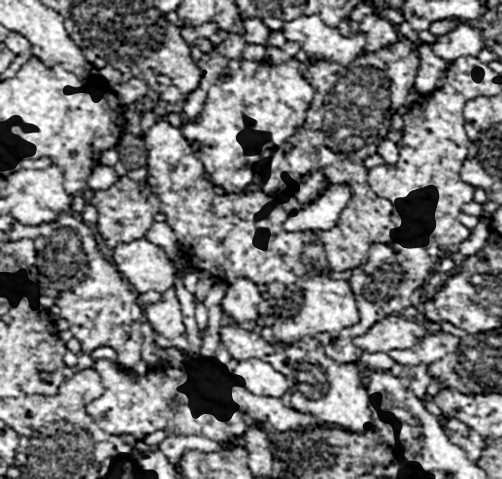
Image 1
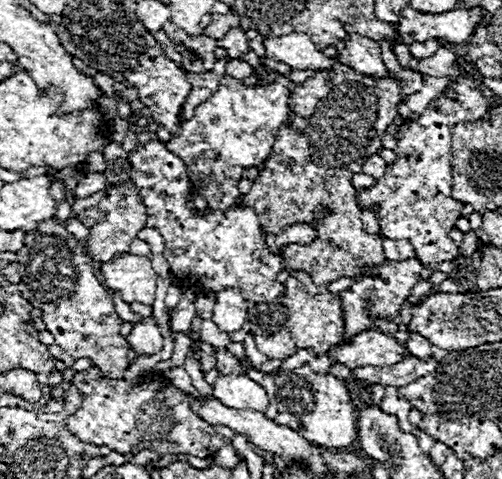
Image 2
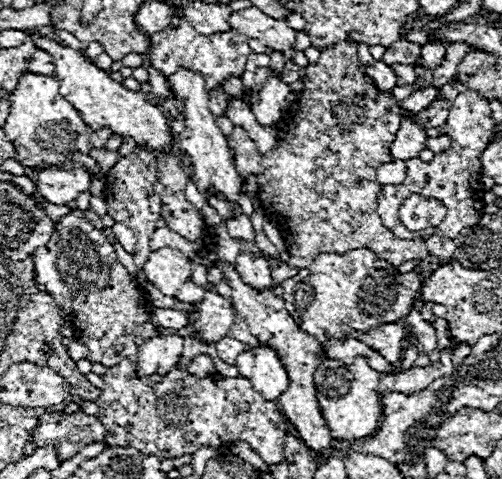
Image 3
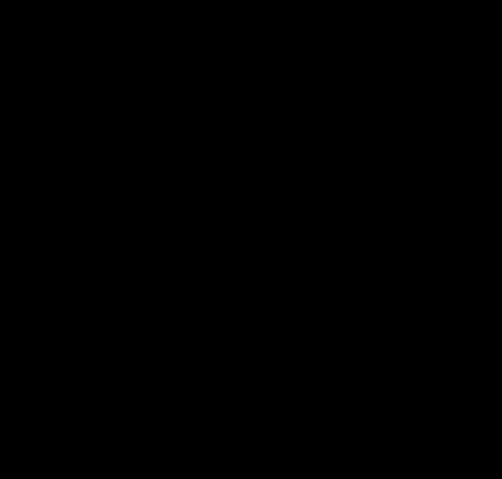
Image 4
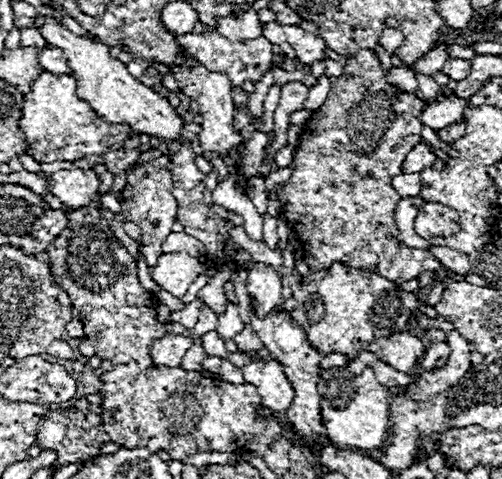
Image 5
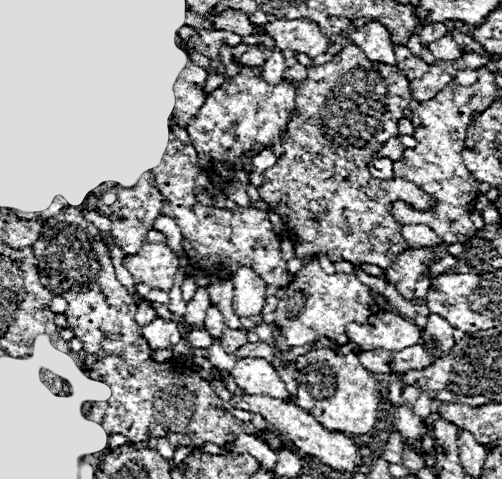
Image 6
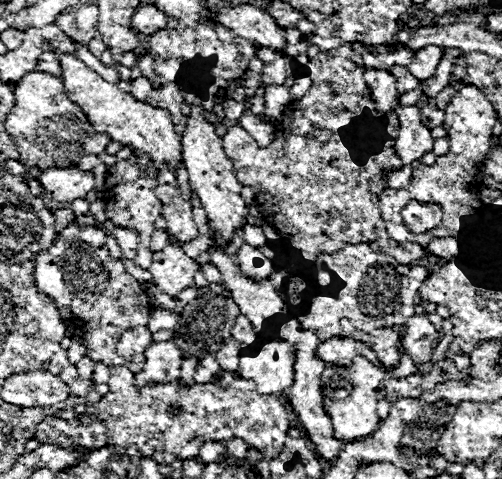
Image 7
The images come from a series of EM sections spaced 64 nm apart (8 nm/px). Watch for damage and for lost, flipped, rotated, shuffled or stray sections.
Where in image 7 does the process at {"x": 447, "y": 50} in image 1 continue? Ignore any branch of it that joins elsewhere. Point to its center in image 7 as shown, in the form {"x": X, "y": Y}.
{"x": 427, "y": 60}

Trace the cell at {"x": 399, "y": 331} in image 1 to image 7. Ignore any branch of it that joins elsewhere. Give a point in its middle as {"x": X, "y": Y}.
{"x": 385, "y": 341}

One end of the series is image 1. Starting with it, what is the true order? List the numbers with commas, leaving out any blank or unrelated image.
1, 2, 6, 5, 3, 7

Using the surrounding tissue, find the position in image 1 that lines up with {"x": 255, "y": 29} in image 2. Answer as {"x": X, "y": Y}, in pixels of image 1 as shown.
{"x": 267, "y": 14}

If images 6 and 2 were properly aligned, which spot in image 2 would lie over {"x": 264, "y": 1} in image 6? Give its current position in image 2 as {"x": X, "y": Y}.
{"x": 253, "y": 16}

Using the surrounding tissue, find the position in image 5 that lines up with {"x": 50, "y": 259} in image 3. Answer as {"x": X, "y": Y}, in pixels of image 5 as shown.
{"x": 64, "y": 258}

